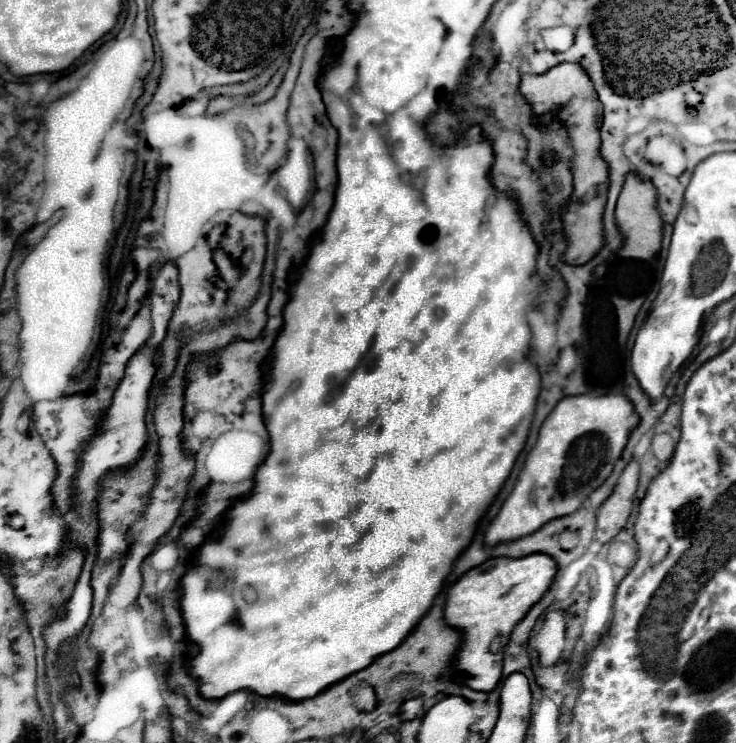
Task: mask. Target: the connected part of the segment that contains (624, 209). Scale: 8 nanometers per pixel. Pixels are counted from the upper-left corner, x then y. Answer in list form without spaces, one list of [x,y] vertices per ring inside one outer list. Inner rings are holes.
[[[635,173],[627,175],[623,191],[617,201],[615,219],[617,219],[621,233],[625,235],[625,245],[619,251],[621,257],[637,257],[637,259],[647,261],[659,253],[661,239],[663,239],[663,225],[661,225],[661,213],[657,213],[657,189],[653,189],[649,179],[643,181]]]

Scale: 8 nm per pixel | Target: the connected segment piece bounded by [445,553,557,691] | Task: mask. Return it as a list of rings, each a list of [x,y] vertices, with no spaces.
[[[531,553],[519,559],[495,557],[467,571],[447,593],[445,621],[463,633],[455,669],[475,691],[493,691],[503,673],[503,649],[513,627],[545,595],[557,573],[557,561],[547,553]]]

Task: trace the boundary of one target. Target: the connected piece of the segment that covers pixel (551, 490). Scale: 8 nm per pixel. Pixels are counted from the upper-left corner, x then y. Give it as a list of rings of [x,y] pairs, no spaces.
[[[575,395],[561,399],[545,419],[537,445],[527,455],[523,471],[485,533],[487,545],[513,541],[535,533],[541,525],[575,513],[613,471],[639,415],[625,395]]]

